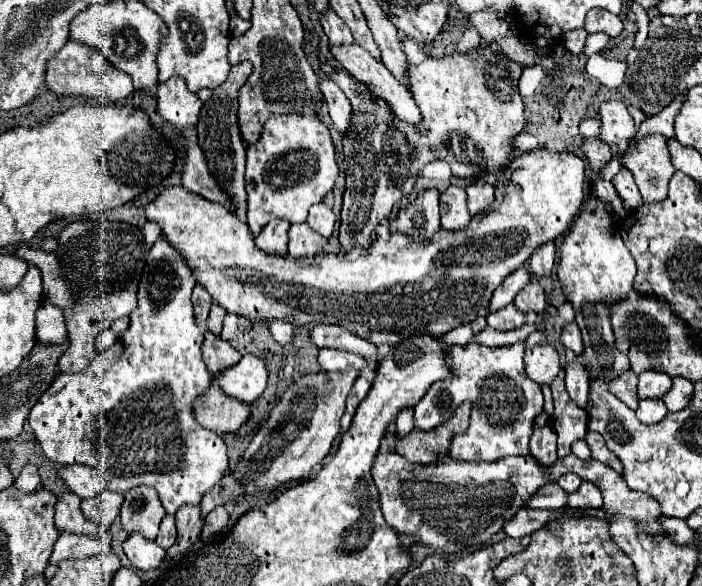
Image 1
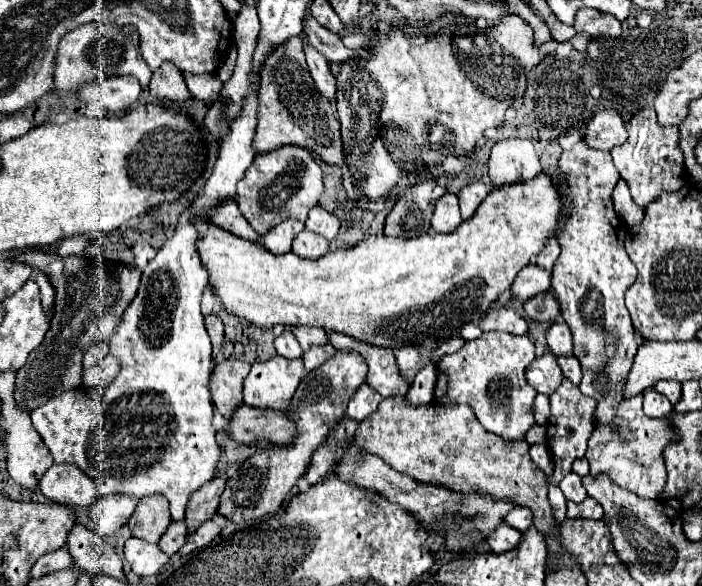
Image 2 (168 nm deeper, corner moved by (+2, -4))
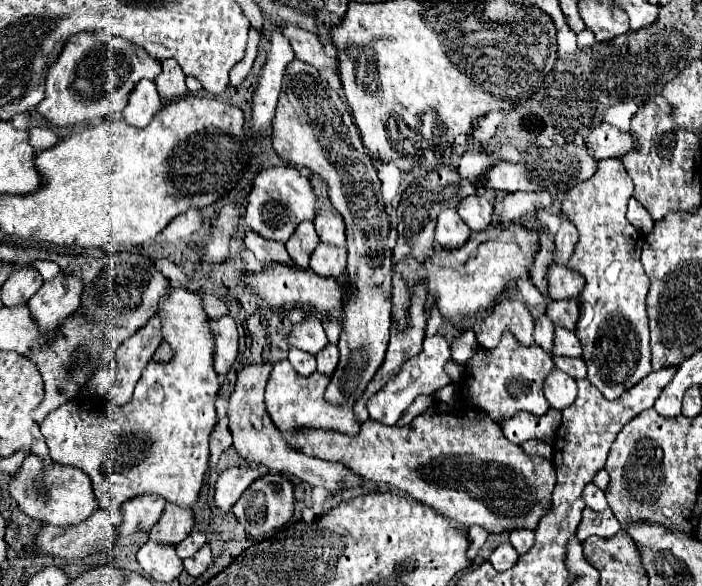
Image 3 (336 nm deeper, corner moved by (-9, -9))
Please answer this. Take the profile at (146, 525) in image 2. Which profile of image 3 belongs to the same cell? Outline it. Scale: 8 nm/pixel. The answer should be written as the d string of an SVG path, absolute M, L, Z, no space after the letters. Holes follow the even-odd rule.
M167 503L161 519L151 527L149 539L177 545L193 531L193 525L195 525L195 517L191 509Z

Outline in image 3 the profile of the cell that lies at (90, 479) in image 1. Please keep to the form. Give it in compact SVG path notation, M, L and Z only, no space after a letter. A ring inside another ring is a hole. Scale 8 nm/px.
M29 455L17 473L9 481L9 495L15 499L17 507L27 513L27 517L45 523L45 525L55 525L55 527L69 527L69 525L79 525L85 521L93 511L99 509L93 487L89 477L71 465L61 465L53 461L51 465L45 465L39 455Z

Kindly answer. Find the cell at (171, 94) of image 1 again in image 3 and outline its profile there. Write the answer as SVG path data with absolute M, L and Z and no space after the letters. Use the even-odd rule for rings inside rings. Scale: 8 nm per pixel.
M175 59L163 61L163 71L155 79L155 83L157 83L159 95L167 101L177 101L189 93L187 85L185 85L185 75L183 75L179 63L175 63Z

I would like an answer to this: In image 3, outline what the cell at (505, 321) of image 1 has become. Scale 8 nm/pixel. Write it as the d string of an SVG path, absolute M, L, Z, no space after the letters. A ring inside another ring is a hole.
M501 299L483 321L473 325L473 331L483 349L495 349L505 331L511 331L523 345L533 345L533 317L521 301L513 299Z

